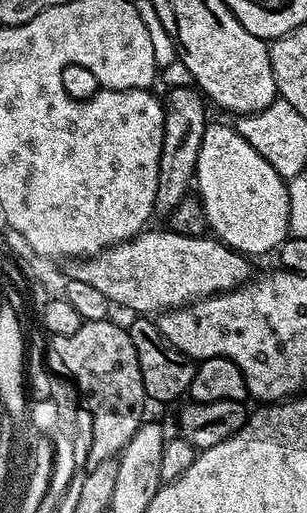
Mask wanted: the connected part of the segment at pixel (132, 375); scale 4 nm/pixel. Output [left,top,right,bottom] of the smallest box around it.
[45,319,149,466]

